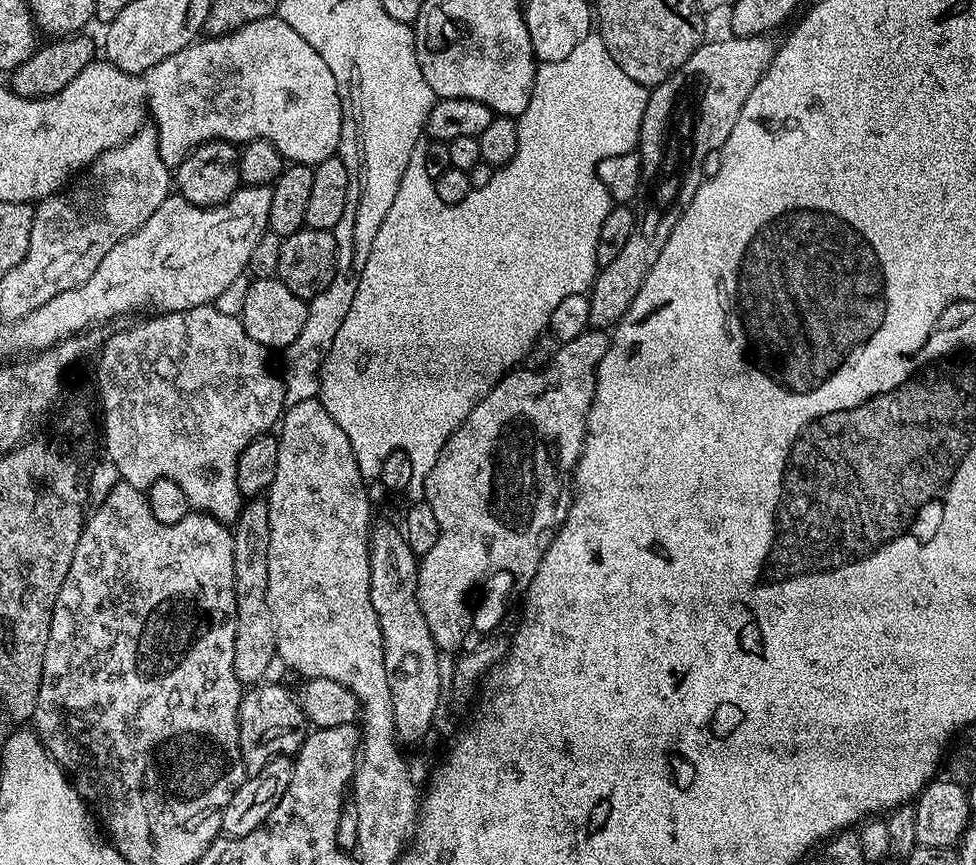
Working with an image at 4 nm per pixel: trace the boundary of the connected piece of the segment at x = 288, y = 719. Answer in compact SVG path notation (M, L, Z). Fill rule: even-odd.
M267 684L245 691L238 706L240 749L244 770L248 774L262 770L262 766L266 766L266 762L275 756L295 757L304 745L306 717L300 709L299 699L293 693L291 696L280 684Z

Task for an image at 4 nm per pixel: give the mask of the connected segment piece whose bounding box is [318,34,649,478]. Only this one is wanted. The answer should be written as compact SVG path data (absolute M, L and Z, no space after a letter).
M590 34L585 40L578 42L571 54L562 58L562 62L550 62L537 67L536 80L532 84L532 100L518 118L518 154L510 158L505 168L493 171L487 186L472 189L462 202L444 204L436 193L435 180L430 178L430 174L426 174L426 147L418 146L414 149L406 166L406 174L402 174L398 194L394 194L390 211L374 237L374 246L370 246L366 270L362 270L362 278L358 278L358 290L354 290L354 303L346 313L338 334L334 334L334 342L324 359L324 369L320 371L320 404L326 406L326 414L330 414L334 422L338 422L342 434L346 434L346 438L350 440L358 470L365 478L379 477L386 458L393 452L407 454L413 477L428 476L444 443L455 434L470 410L474 410L480 399L503 376L513 371L533 345L545 335L550 314L554 314L555 308L565 298L570 298L570 294L585 294L591 289L598 271L598 230L602 230L602 222L606 222L606 214L610 214L614 206L606 186L602 186L602 182L596 177L596 167L602 162L602 158L626 154L639 145L642 114L646 114L648 93L649 89L634 82L634 78L629 78L622 66L618 66L618 62L610 58L610 50L606 50L600 35Z

